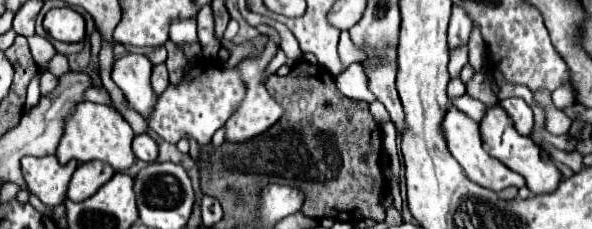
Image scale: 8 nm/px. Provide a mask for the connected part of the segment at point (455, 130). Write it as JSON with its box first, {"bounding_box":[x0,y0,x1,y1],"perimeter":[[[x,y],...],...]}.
{"bounding_box":[442,106,526,192],"perimeter":[[[448,106],[446,110],[446,120],[442,120],[442,134],[446,136],[446,146],[450,148],[450,154],[454,156],[454,160],[462,166],[464,174],[474,180],[474,184],[480,184],[488,190],[494,190],[494,192],[500,192],[508,186],[516,186],[516,188],[522,188],[526,186],[524,178],[516,172],[512,172],[508,166],[504,166],[500,160],[492,158],[484,148],[482,148],[482,140],[480,140],[480,130],[478,130],[478,124],[468,118],[464,112],[460,112],[458,108],[454,106]]]}

